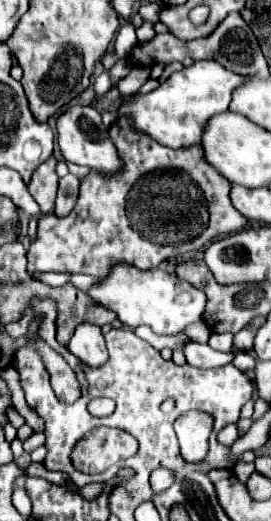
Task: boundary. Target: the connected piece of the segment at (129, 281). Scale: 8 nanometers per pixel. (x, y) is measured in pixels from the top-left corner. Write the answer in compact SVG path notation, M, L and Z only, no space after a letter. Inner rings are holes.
M115 263L109 275L93 285L87 295L97 305L113 311L123 325L133 329L139 325L149 325L159 335L181 333L189 323L201 321L205 309L205 293L195 289L191 283L181 281L177 275L161 269L141 271L129 263Z

